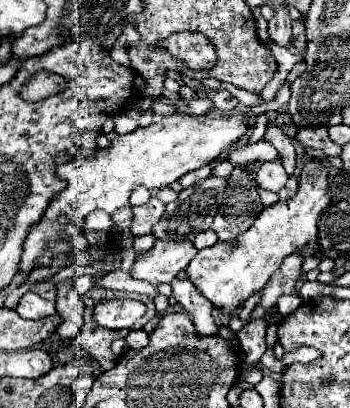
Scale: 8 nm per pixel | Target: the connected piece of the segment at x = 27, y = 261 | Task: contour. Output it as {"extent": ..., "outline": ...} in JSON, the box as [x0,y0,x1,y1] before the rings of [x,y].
{"extent":[18,115,248,273],"outline":[[[174,115],[172,119],[162,119],[140,131],[118,135],[110,141],[106,149],[98,149],[90,157],[76,157],[72,163],[60,165],[56,173],[58,179],[66,181],[66,185],[60,193],[54,195],[42,219],[30,227],[26,243],[22,243],[22,261],[18,265],[18,271],[30,273],[38,265],[48,267],[52,259],[70,251],[66,233],[58,223],[60,215],[66,215],[78,231],[84,231],[84,221],[88,213],[100,209],[112,215],[116,209],[128,205],[130,193],[136,187],[168,187],[182,175],[218,159],[222,151],[244,137],[244,133],[248,131],[248,119],[248,115],[230,115],[212,121],[200,121],[198,115]]]}

